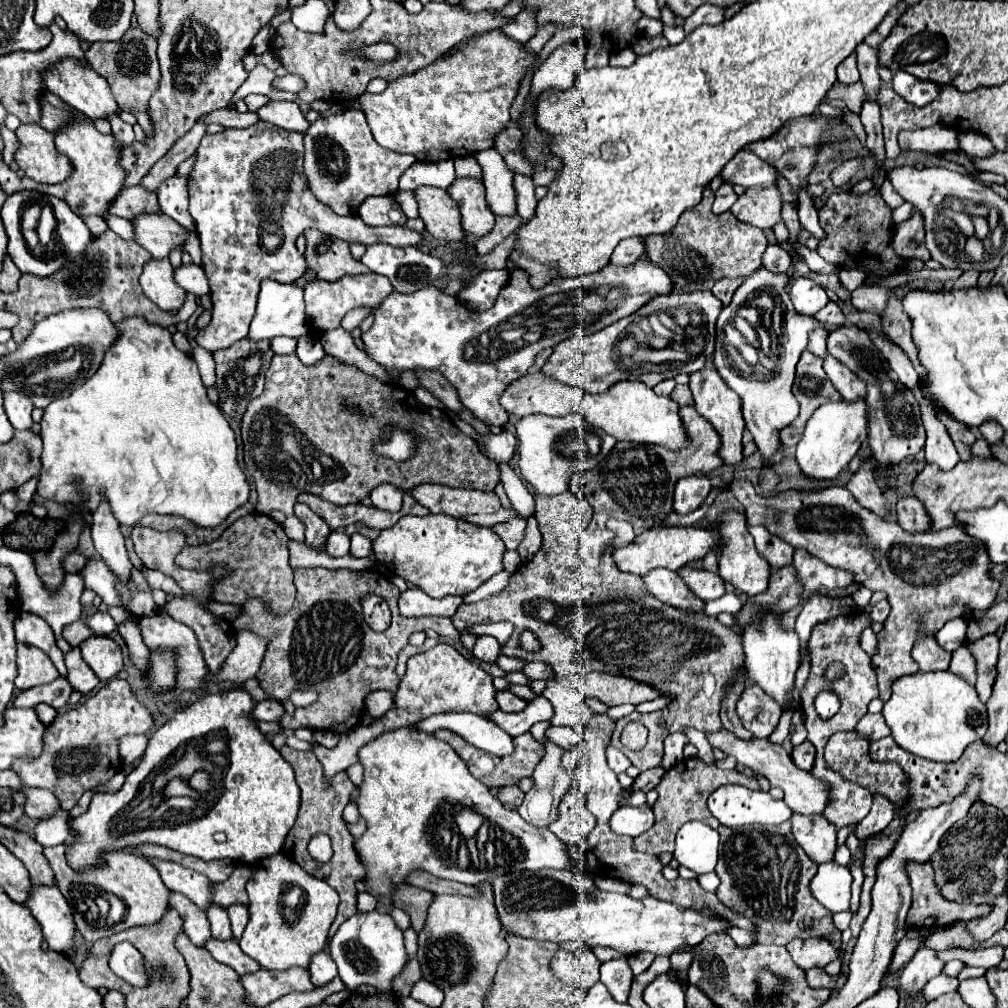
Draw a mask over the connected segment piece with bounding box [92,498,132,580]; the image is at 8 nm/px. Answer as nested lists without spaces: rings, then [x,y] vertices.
[[[102,498],[100,506],[92,514],[92,540],[98,554],[104,558],[108,566],[124,580],[130,578],[130,560],[124,548],[124,536],[120,532],[120,524],[114,518],[110,504]]]

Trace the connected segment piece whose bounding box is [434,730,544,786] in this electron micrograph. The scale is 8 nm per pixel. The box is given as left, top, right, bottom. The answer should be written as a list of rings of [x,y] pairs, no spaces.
[[[436,730],[434,736],[446,744],[450,744],[454,748],[454,752],[466,762],[470,774],[474,778],[478,778],[480,782],[484,782],[486,786],[512,786],[518,784],[520,778],[530,776],[532,770],[536,768],[536,762],[540,762],[540,758],[544,756],[544,744],[534,740],[532,734],[524,734],[524,736],[516,736],[514,738],[514,752],[510,756],[492,756],[480,748],[474,748],[472,744],[468,744],[464,738],[460,738],[458,734],[454,734],[452,730]]]

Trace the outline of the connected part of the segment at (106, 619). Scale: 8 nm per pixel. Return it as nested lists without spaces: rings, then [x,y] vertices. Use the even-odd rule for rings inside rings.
[[[98,610],[94,616],[86,618],[86,626],[96,634],[96,636],[108,636],[114,632],[114,620],[108,612]]]

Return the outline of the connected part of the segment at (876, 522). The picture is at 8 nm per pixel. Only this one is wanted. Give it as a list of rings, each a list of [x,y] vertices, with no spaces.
[[[746,478],[730,480],[728,488],[744,506],[750,526],[762,524],[794,548],[806,548],[830,566],[852,572],[852,584],[888,594],[892,612],[878,634],[878,654],[872,658],[880,698],[884,702],[890,698],[892,684],[900,676],[918,672],[910,652],[920,632],[924,636],[936,634],[948,620],[962,616],[964,608],[986,610],[996,598],[1000,584],[990,578],[984,546],[972,542],[972,538],[968,538],[964,530],[956,530],[956,526],[938,532],[906,534],[896,522],[884,522],[860,506],[846,488],[838,486],[818,492],[788,490],[770,498],[758,496]]]

